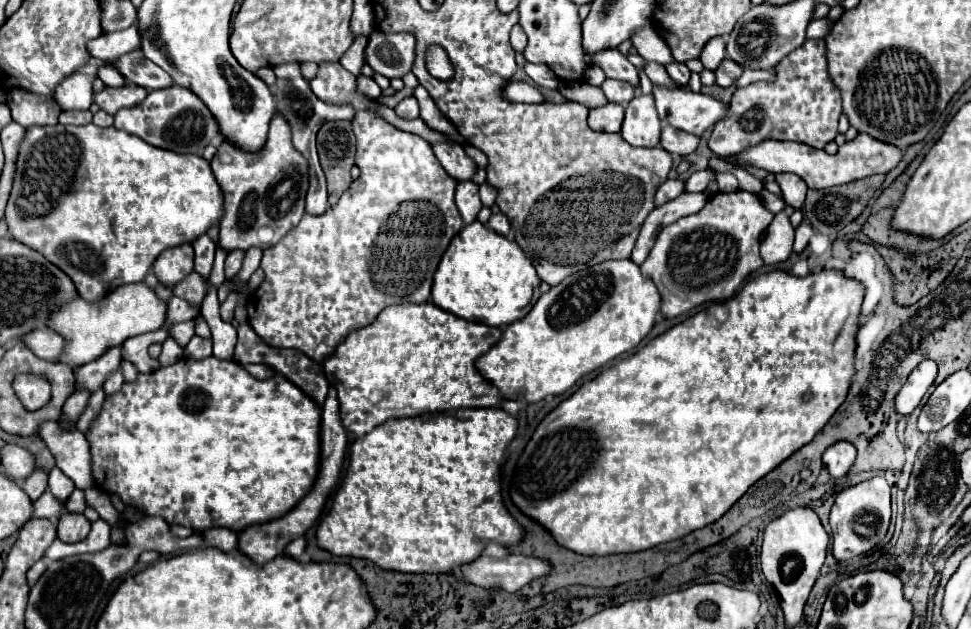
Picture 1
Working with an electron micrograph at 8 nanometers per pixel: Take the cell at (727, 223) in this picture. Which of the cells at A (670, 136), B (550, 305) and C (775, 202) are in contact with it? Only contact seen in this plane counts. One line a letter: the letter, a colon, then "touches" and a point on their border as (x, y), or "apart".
A: apart
B: touches (656, 287)
C: touches (764, 205)

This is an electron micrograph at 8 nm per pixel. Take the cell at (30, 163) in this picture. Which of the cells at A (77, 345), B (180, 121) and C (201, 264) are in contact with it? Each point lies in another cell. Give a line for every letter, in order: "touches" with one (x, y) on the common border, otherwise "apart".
A: touches (109, 292)
B: touches (154, 145)
C: touches (198, 237)

